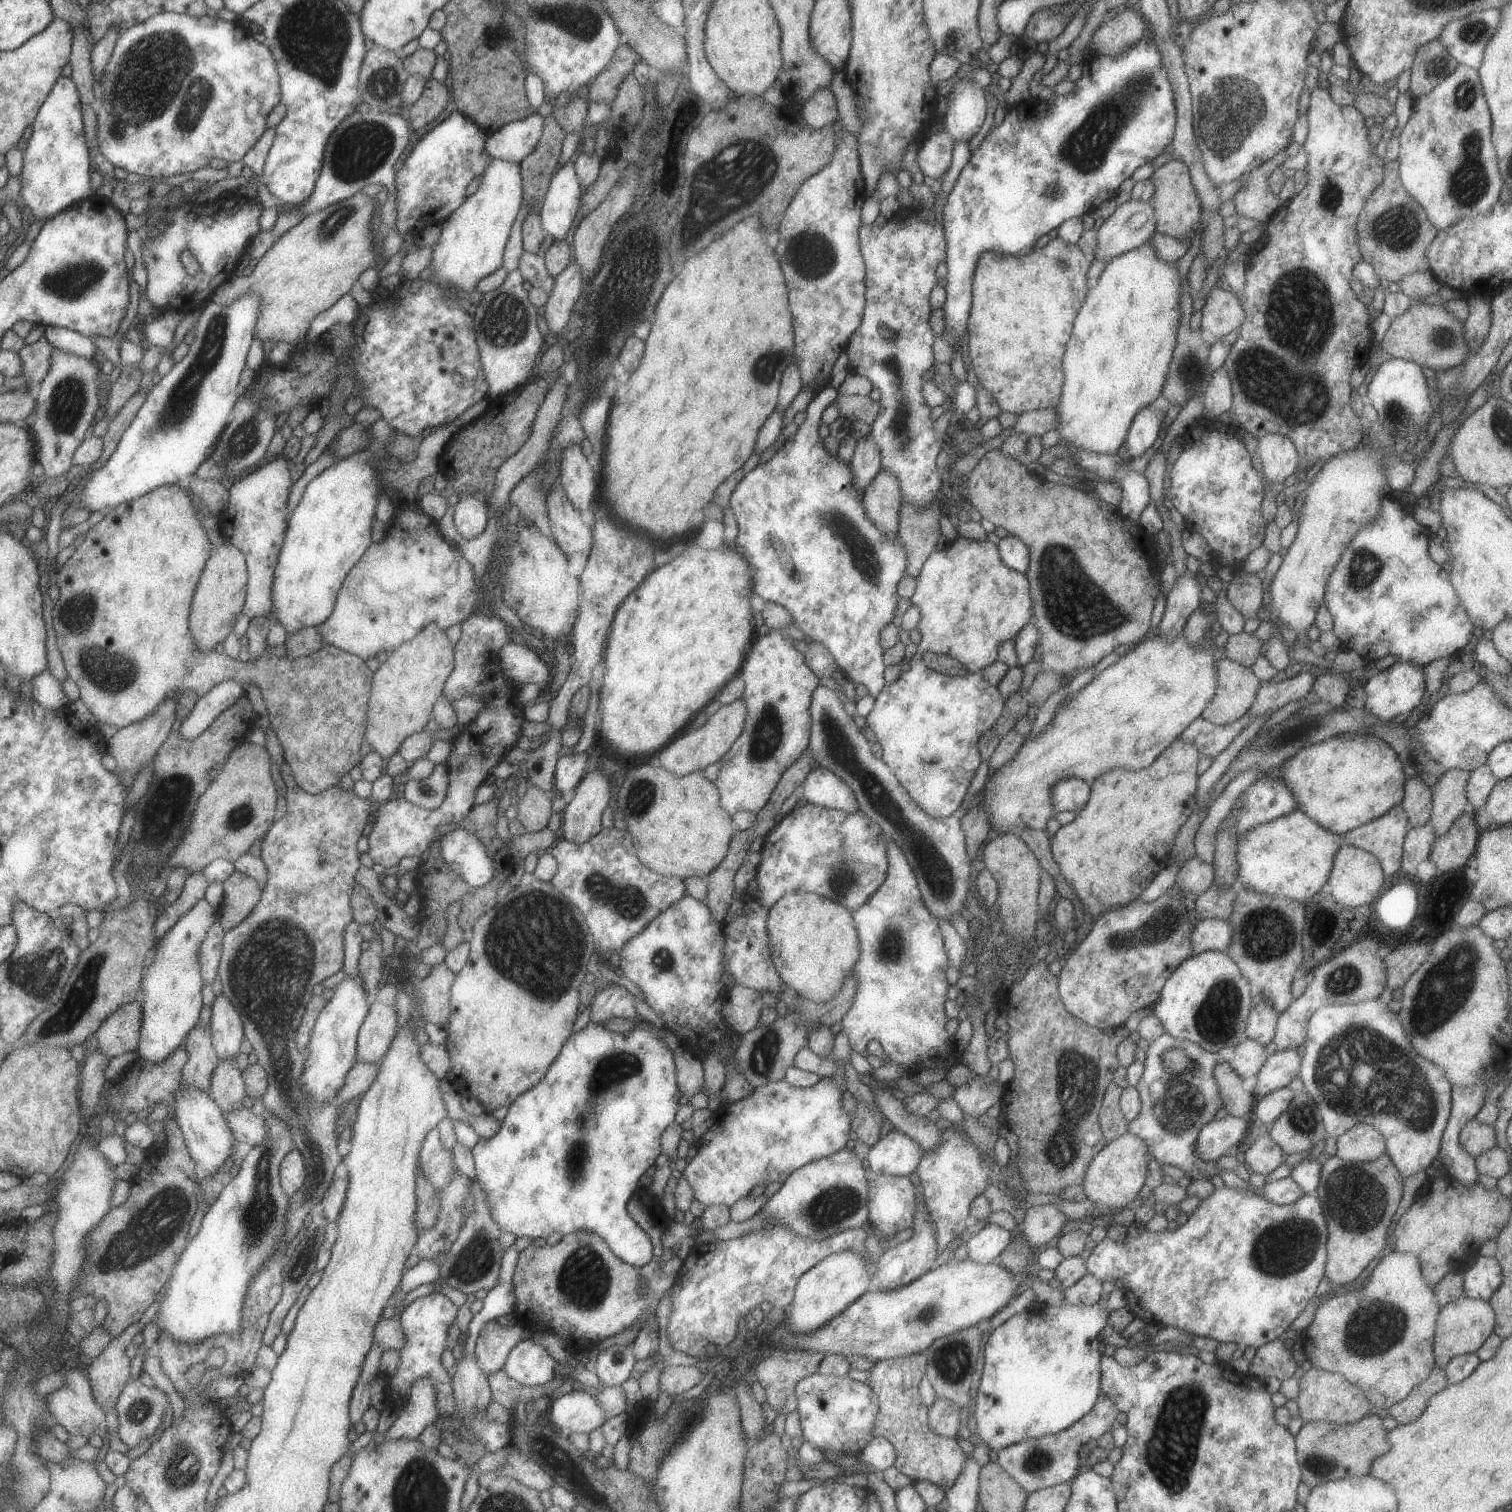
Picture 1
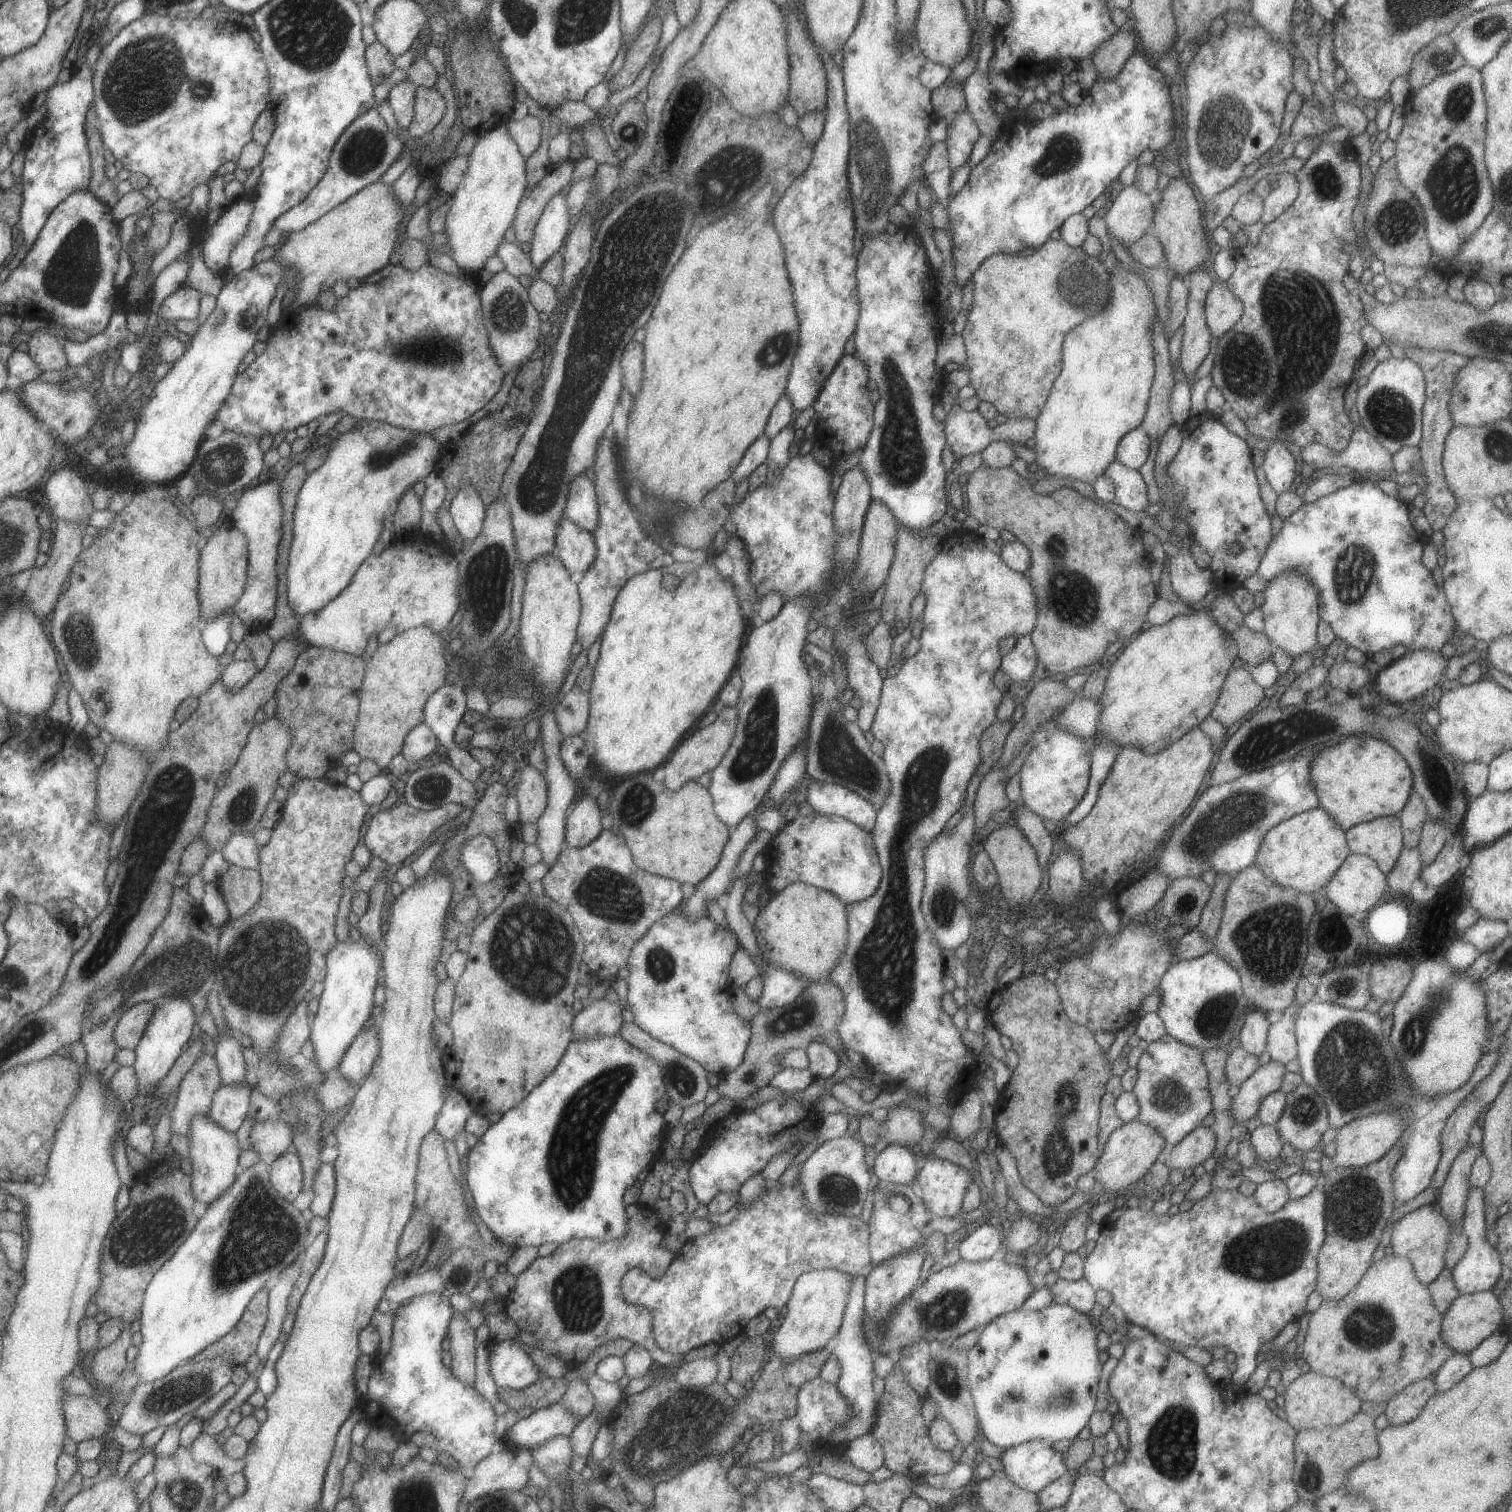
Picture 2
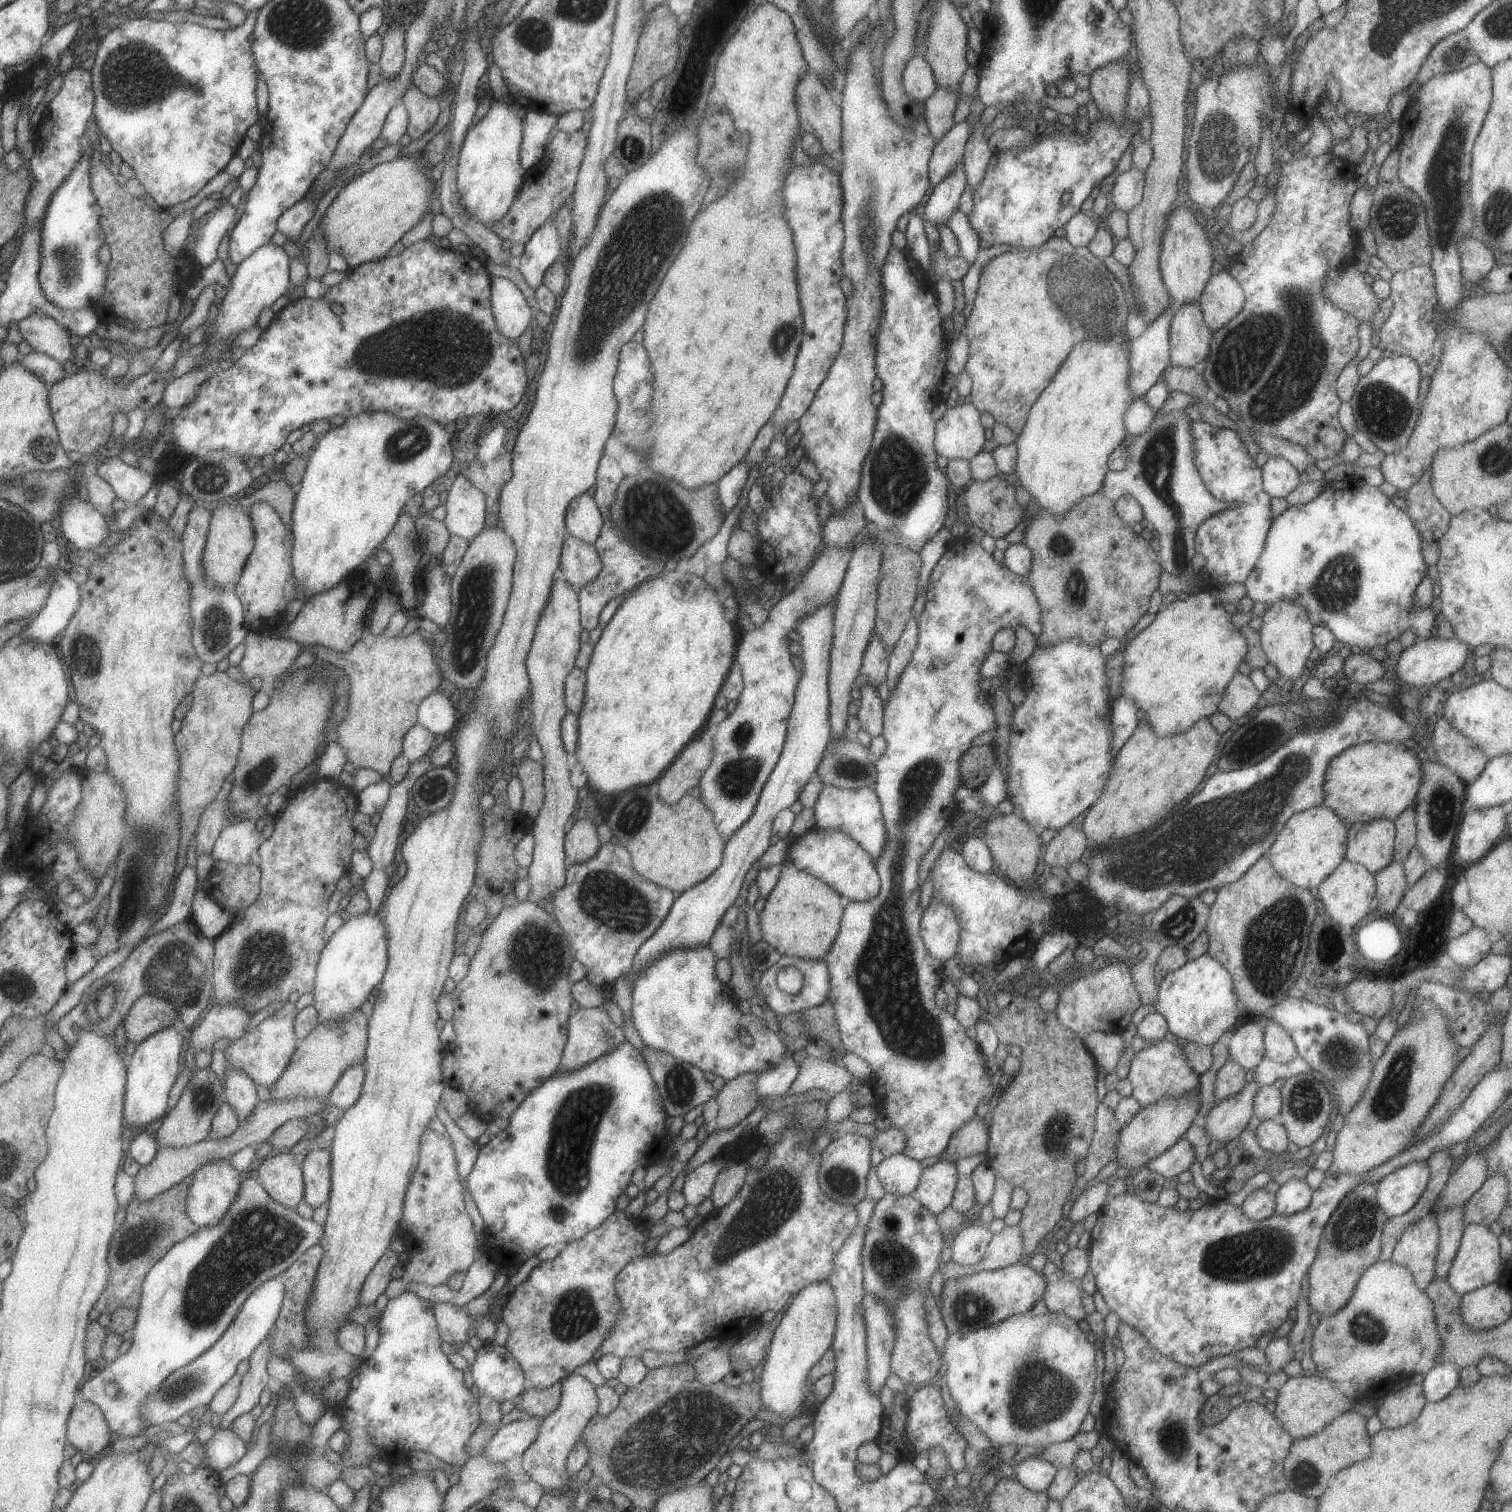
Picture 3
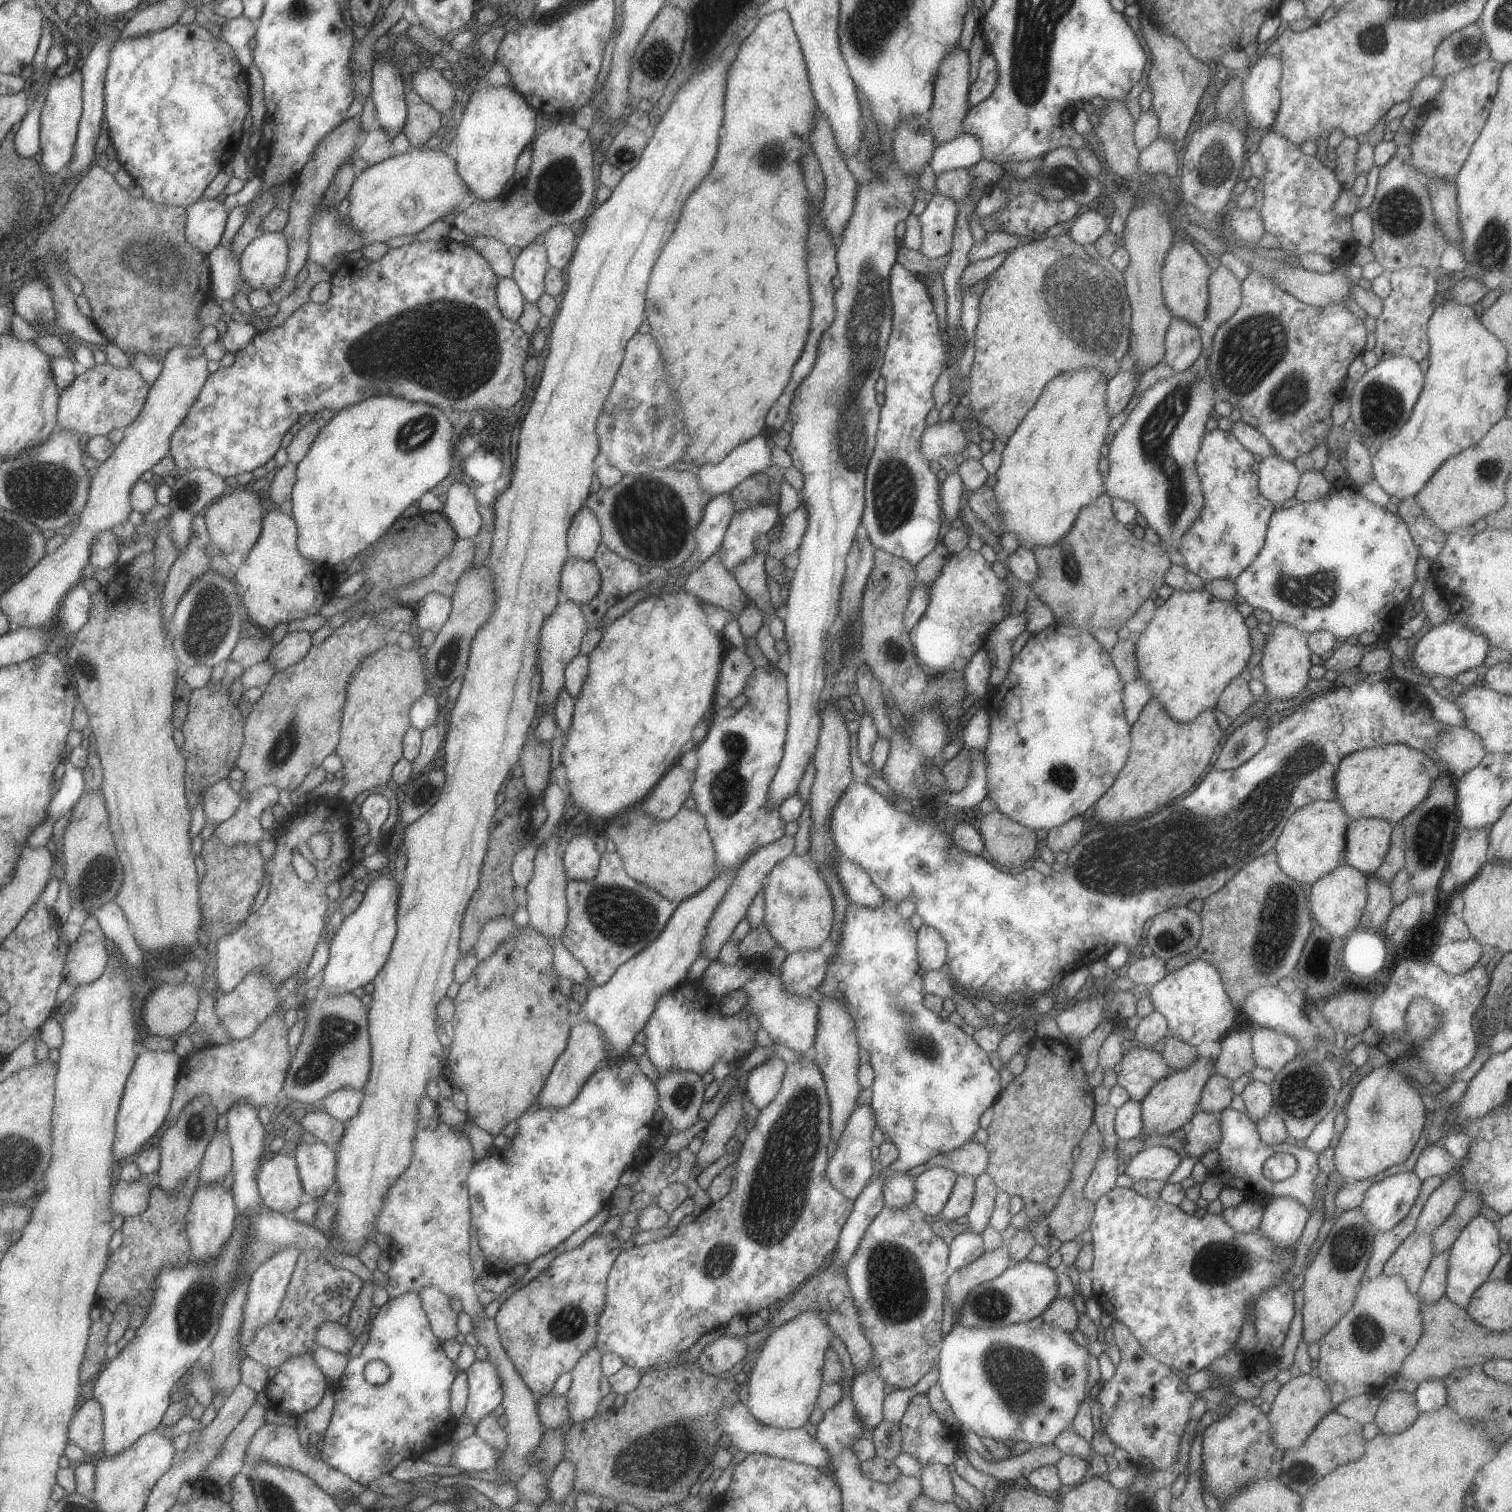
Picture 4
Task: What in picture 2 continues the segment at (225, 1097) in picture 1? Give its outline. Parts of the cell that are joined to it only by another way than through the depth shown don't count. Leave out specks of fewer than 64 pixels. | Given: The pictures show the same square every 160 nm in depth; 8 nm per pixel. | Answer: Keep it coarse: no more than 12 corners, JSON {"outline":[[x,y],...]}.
{"outline":[[222,1084],[210,1118],[236,1133],[249,1114],[250,1084]]}

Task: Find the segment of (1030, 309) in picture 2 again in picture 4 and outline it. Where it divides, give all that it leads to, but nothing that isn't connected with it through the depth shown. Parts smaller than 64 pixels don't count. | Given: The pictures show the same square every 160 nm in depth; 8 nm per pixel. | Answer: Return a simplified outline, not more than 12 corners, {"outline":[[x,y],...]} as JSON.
{"outline":[[1067,234],[987,276],[967,396],[1005,443],[1054,376],[1110,380],[1125,274]]}

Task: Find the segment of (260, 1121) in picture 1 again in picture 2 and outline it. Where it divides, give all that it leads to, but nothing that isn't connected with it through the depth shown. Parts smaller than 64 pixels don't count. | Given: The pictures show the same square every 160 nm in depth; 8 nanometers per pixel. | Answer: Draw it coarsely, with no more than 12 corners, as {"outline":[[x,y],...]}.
{"outline":[[281,1118],[252,1127],[249,1140],[258,1155],[280,1157],[294,1140]]}

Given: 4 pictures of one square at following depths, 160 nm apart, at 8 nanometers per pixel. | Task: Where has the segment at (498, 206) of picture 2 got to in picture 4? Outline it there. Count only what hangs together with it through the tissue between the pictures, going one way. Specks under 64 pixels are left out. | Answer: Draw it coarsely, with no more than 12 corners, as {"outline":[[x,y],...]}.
{"outline":[[477,84],[454,140],[475,198],[502,198],[536,112]]}

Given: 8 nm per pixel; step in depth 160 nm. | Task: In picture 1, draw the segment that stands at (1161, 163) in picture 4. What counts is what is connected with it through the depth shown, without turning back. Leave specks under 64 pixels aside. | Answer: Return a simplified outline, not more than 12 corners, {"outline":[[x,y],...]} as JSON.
{"outline":[[1128,200],[1100,228],[1096,259],[1144,246],[1157,232],[1151,202]]}

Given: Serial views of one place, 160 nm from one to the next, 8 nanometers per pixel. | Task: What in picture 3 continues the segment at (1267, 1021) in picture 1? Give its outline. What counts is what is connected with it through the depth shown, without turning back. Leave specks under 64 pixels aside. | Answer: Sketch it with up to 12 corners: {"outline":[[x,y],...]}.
{"outline":[[1264,1019],[1242,1024],[1225,1040],[1242,1070],[1265,1056]]}

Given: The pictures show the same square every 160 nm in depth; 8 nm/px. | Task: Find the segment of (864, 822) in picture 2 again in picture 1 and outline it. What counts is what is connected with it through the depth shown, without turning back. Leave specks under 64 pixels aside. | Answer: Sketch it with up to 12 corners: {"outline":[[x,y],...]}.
{"outline":[[818,766],[803,783],[808,803],[856,814],[850,786]]}

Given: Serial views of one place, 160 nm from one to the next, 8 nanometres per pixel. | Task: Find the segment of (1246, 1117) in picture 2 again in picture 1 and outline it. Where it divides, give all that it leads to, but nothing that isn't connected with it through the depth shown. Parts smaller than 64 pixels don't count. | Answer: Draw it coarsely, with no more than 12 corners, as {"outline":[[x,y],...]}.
{"outline":[[1276,1051],[1260,1072],[1254,1102],[1299,1076],[1302,1056]]}

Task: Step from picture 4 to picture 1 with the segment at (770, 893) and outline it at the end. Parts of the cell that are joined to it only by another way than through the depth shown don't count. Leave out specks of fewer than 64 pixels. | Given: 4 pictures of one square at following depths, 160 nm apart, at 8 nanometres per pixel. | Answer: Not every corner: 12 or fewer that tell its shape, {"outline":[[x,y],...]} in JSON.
{"outline":[[814,892],[770,908],[772,962],[812,1002],[860,956],[852,911]]}

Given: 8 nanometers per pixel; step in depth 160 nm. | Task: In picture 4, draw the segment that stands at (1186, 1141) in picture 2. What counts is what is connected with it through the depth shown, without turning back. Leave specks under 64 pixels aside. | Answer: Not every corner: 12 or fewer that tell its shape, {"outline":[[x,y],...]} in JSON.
{"outline":[[1161,1144],[1127,1159],[1134,1181],[1166,1183],[1182,1159]]}

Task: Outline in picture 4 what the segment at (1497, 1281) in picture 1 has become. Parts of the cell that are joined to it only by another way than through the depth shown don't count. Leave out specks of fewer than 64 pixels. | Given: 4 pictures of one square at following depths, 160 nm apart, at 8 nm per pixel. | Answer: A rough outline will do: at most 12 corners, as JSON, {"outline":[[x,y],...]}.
{"outline":[[1472,1219],[1450,1248],[1450,1301],[1466,1308],[1502,1252],[1498,1229]]}

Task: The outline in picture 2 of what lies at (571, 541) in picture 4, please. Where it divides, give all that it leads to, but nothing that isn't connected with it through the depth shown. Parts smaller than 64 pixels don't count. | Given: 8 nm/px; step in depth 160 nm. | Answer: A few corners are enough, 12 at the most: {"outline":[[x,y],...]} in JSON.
{"outline":[[586,474],[570,484],[565,516],[594,534],[598,526],[595,485]]}

